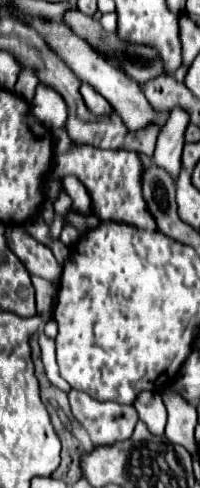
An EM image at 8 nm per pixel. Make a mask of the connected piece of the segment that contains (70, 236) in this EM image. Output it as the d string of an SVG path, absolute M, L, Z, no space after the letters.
M63 224L63 230L61 230L61 236L59 238L61 238L63 244L75 246L79 242L79 238L81 238L81 232L75 226L71 226L71 224Z

